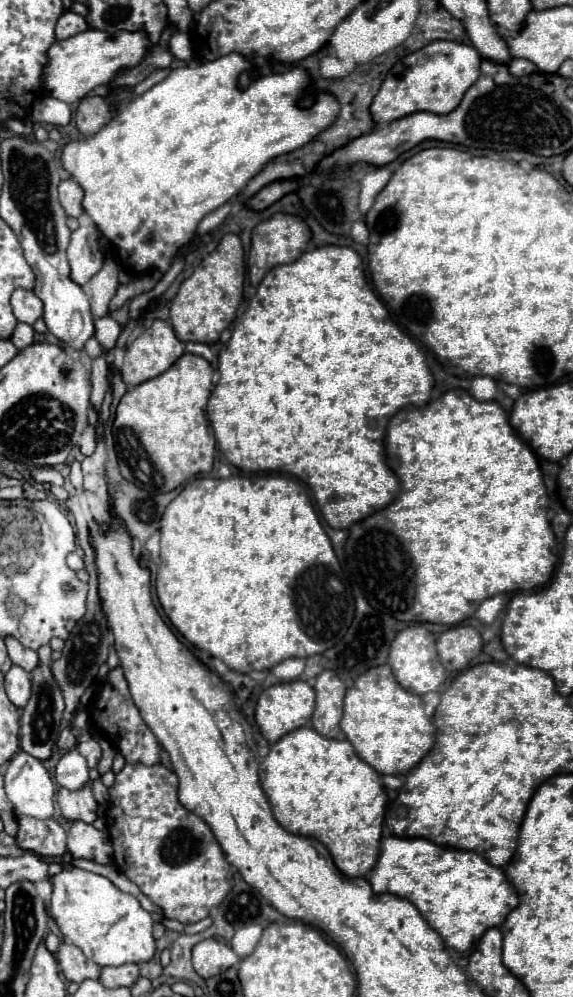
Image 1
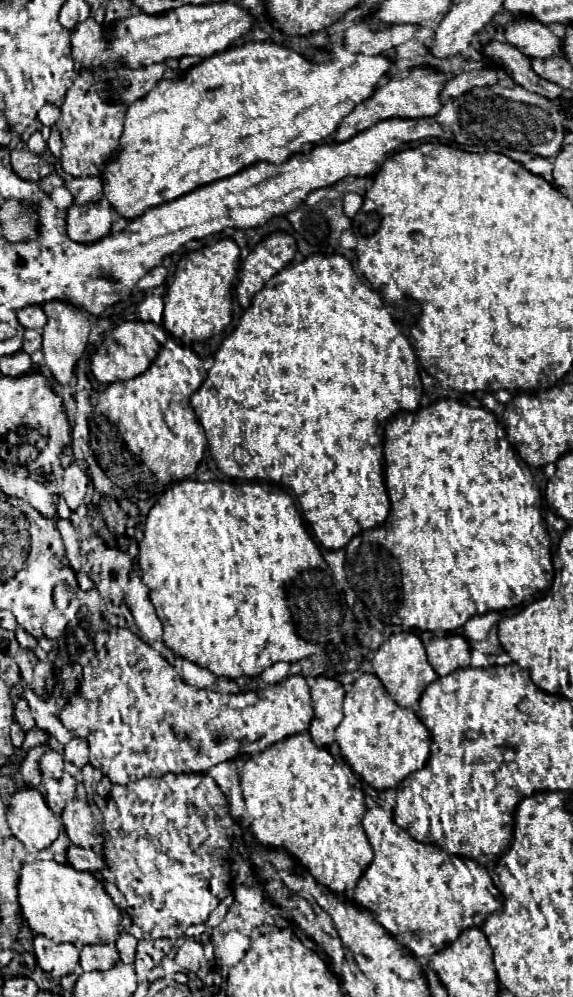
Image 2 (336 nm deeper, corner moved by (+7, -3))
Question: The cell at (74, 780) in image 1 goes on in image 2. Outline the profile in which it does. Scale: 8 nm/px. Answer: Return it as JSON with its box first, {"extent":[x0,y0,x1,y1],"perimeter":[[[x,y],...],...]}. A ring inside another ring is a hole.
{"extent":[40,749,64,779],"perimeter":[[[48,749],[42,759],[40,759],[40,773],[44,779],[52,777],[52,779],[60,779],[64,773],[64,759],[60,753]]]}

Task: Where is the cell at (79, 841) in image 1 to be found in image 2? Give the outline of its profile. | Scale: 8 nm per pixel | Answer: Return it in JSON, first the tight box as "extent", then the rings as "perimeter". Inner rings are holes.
{"extent":[60,799,99,848],"perimeter":[[[80,799],[70,801],[62,813],[60,813],[64,831],[72,845],[82,848],[91,848],[99,842],[99,836],[95,832],[96,819],[91,812],[88,803],[82,803]]]}

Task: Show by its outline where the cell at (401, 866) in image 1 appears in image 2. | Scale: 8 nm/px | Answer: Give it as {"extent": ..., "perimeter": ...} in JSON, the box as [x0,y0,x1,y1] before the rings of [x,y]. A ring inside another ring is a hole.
{"extent":[354,809,500,957],"perimeter":[[[368,809],[362,817],[362,831],[374,857],[358,881],[354,903],[380,919],[380,925],[398,937],[414,957],[432,957],[466,927],[478,927],[500,905],[500,893],[492,885],[486,868],[436,849],[436,845],[410,839],[384,809]]]}

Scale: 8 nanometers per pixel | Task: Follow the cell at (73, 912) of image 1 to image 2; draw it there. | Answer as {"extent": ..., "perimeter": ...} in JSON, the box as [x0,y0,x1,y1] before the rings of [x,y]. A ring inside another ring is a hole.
{"extent":[16,859,122,943],"perimeter":[[[30,859],[16,871],[16,891],[26,925],[56,943],[114,941],[122,929],[122,917],[112,899],[92,873],[72,869],[68,863]]]}

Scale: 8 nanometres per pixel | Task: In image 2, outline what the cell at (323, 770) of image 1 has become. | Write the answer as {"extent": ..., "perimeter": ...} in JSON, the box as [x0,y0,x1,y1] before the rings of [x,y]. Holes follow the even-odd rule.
{"extent":[238,733,372,893],"perimeter":[[[298,733],[250,757],[238,783],[250,815],[248,831],[260,847],[284,849],[332,893],[356,887],[372,851],[360,827],[366,813],[360,783],[340,757],[316,747],[308,733]]]}

